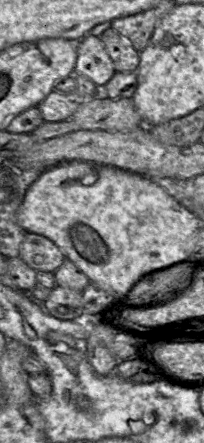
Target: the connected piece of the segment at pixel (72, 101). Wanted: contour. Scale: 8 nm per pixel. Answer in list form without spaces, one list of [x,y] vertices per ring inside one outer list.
[[[52,91],[38,107],[44,121],[59,122],[71,118],[85,101],[86,98],[78,92]]]

